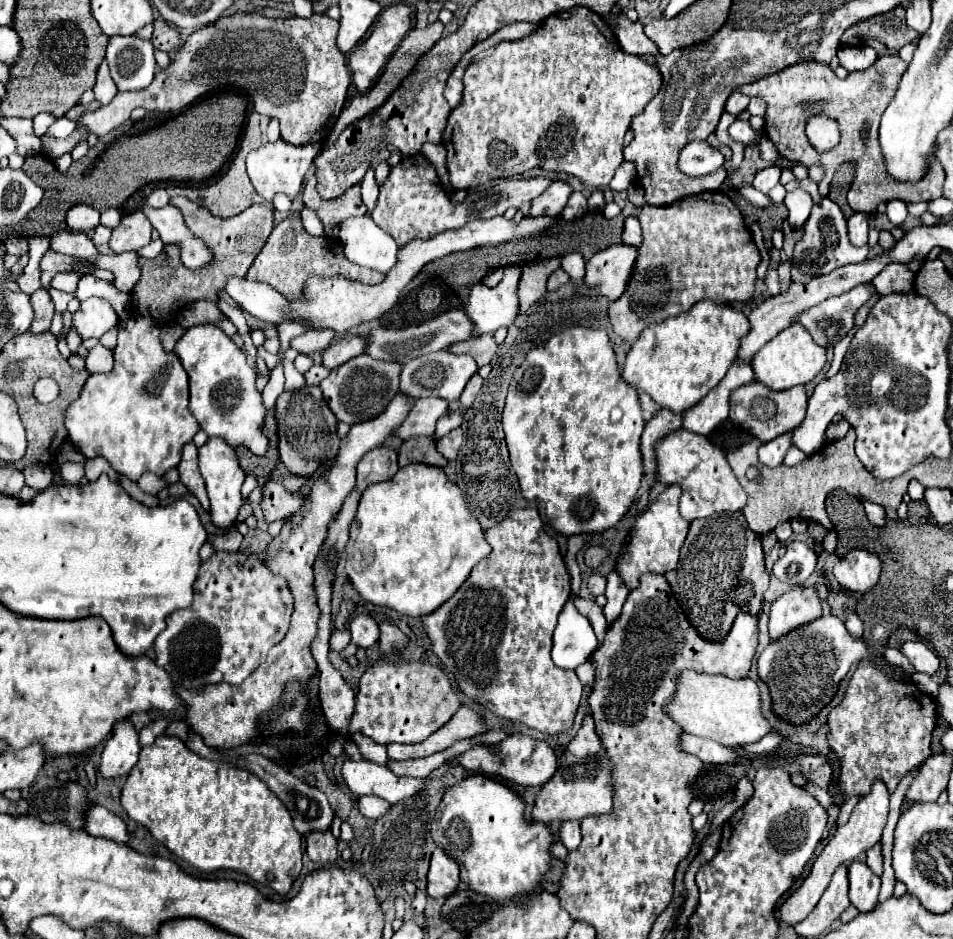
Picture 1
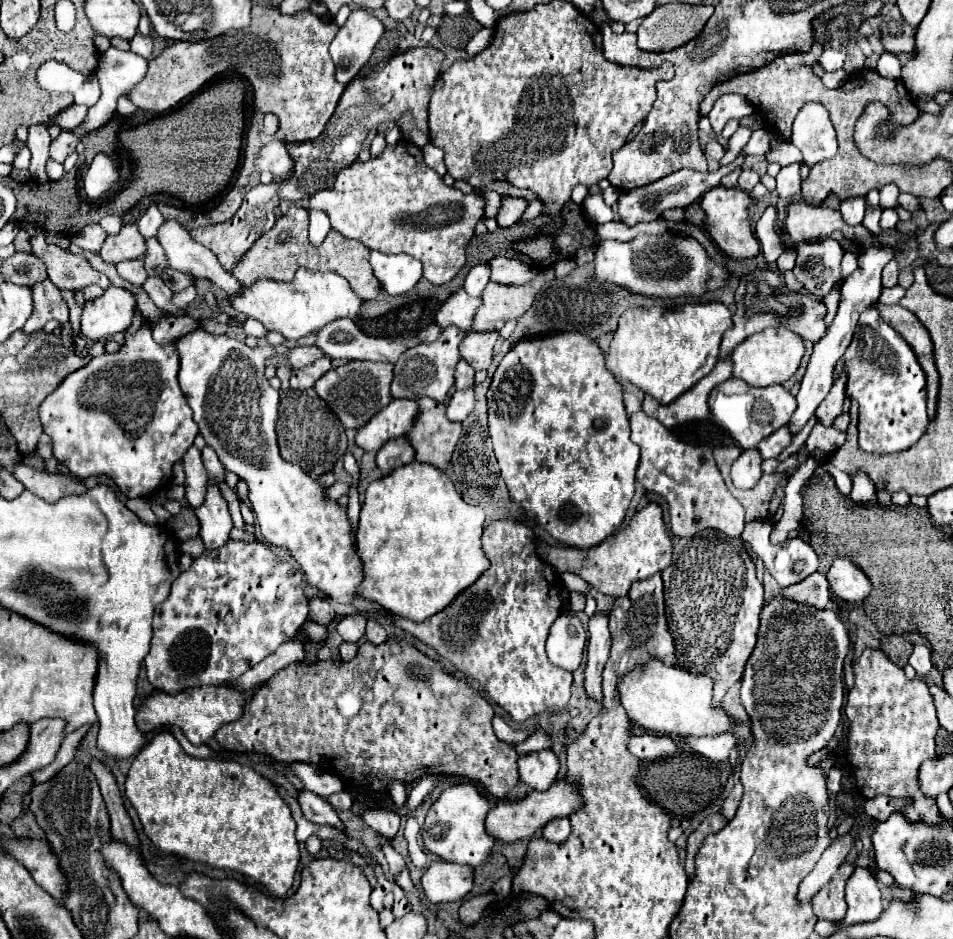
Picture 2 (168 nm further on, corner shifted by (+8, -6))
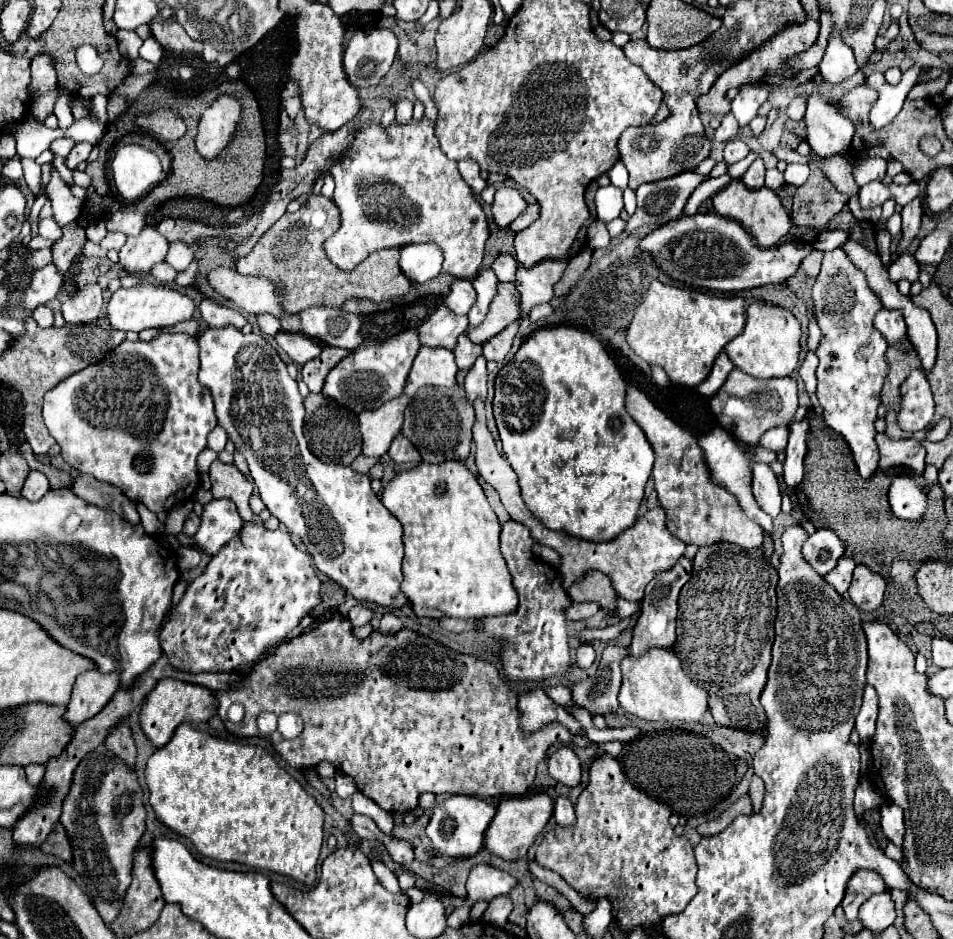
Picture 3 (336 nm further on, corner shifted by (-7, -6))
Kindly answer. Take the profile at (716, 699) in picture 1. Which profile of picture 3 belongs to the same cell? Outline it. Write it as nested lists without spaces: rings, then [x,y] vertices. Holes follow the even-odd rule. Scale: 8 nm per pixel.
[[[651,648],[647,656],[639,660],[627,656],[621,664],[623,686],[619,692],[619,704],[625,712],[639,716],[643,720],[665,720],[665,722],[701,722],[703,714],[709,710],[709,692],[697,686],[681,666],[681,660],[663,648]]]

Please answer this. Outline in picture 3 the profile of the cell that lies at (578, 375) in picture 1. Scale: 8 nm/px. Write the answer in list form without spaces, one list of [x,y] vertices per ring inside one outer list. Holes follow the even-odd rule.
[[[560,324],[555,328],[541,328],[541,330],[533,332],[523,342],[523,346],[515,354],[515,358],[499,370],[499,374],[495,378],[493,412],[495,412],[499,436],[503,442],[503,454],[519,478],[521,494],[523,494],[527,508],[547,528],[561,530],[561,532],[567,532],[569,536],[589,540],[589,542],[609,542],[609,540],[615,540],[621,532],[625,532],[627,528],[631,528],[635,524],[637,510],[639,510],[639,504],[643,500],[643,490],[645,490],[645,484],[647,484],[651,470],[653,470],[653,448],[651,448],[651,444],[647,444],[643,430],[635,424],[635,420],[627,412],[625,396],[627,396],[627,382],[607,349],[601,346],[601,342],[590,331],[568,324]]]

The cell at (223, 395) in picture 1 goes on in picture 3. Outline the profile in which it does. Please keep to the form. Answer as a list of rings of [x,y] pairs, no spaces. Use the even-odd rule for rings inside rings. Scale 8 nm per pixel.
[[[235,326],[207,328],[199,336],[199,348],[199,382],[211,392],[219,426],[245,456],[251,478],[257,484],[267,510],[287,528],[289,534],[297,536],[307,546],[317,570],[337,582],[357,602],[375,602],[383,608],[407,606],[409,600],[399,590],[403,560],[403,532],[399,520],[379,502],[367,476],[355,472],[351,466],[335,462],[325,464],[311,454],[307,440],[303,438],[303,396],[297,390],[297,382],[287,374],[285,362],[279,358],[277,350],[263,336],[245,336]]]

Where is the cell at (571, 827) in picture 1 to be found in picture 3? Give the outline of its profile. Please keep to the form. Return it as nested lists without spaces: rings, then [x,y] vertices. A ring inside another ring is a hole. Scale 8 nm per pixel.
[[[559,796],[557,800],[555,800],[555,822],[557,822],[557,826],[561,826],[561,828],[571,828],[573,824],[575,824],[575,808],[573,808],[573,804],[569,802],[569,798],[565,798],[565,796]]]

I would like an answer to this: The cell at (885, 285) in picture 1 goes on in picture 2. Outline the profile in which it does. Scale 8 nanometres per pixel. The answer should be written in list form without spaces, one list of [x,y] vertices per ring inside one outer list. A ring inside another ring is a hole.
[[[896,258],[886,264],[886,268],[884,268],[884,272],[882,272],[882,284],[884,284],[884,286],[894,286],[894,284],[898,282],[898,266],[900,266],[900,264],[898,264]]]

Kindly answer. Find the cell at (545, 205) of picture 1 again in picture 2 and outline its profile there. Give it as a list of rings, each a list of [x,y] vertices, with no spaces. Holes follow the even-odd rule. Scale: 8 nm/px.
[[[502,196],[502,204],[500,210],[496,214],[496,222],[500,228],[508,228],[512,224],[516,224],[522,216],[522,212],[526,210],[528,202],[522,198],[510,198],[510,196]]]

